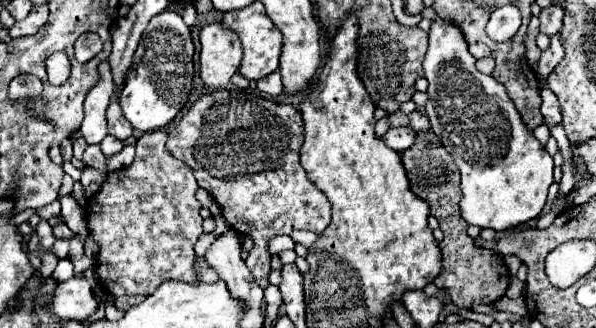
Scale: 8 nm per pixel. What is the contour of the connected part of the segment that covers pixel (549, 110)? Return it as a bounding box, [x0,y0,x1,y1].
[541,84,561,126]

